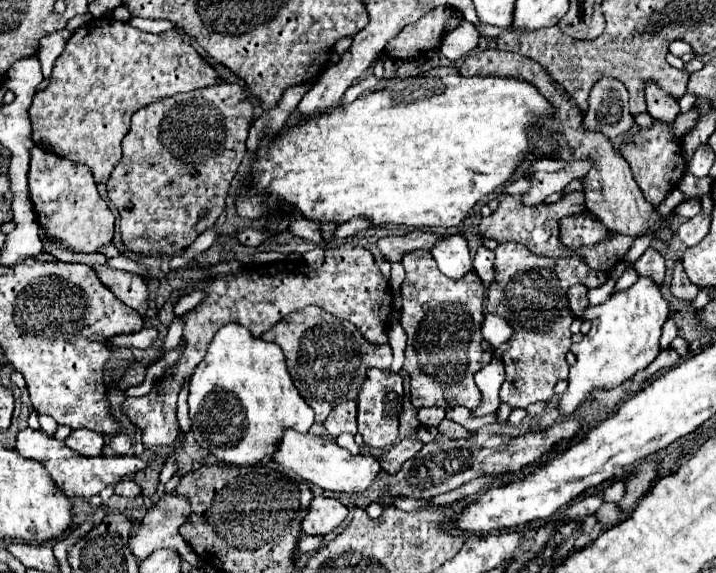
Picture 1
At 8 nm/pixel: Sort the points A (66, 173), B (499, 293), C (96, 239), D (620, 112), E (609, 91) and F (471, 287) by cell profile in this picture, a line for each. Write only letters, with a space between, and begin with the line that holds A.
A C
B
D E
F

